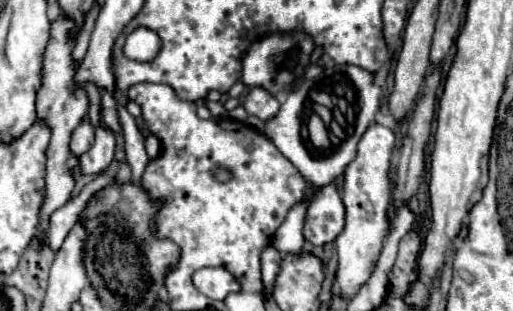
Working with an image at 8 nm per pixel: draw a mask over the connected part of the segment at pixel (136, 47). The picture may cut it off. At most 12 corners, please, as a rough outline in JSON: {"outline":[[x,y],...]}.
{"outline":[[149,28],[127,36],[125,56],[147,62],[161,48],[159,36]]}

